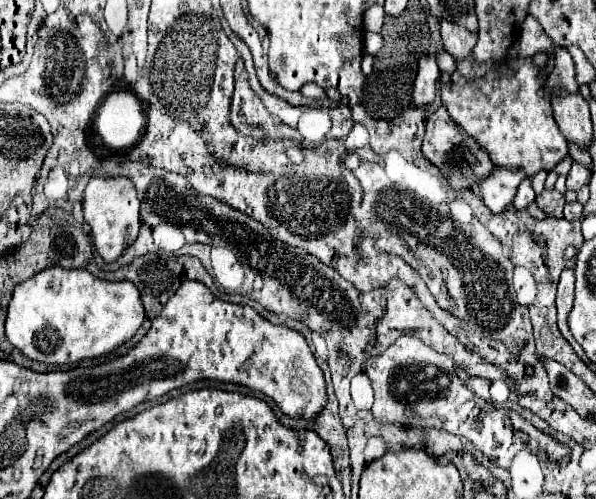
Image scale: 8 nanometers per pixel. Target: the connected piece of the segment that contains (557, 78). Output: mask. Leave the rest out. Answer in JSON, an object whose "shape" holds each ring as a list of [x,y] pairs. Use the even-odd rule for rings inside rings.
{"shape":[[[558,48],[558,52],[556,52],[556,68],[552,70],[552,74],[548,78],[550,80],[546,80],[546,88],[550,92],[554,92],[554,88],[558,84],[562,84],[562,88],[566,86],[568,90],[574,92],[574,86],[578,86],[578,82],[576,82],[576,66],[574,66],[574,60],[572,60],[568,50]]]}

